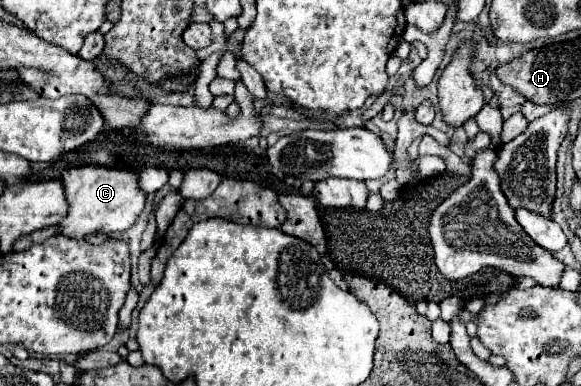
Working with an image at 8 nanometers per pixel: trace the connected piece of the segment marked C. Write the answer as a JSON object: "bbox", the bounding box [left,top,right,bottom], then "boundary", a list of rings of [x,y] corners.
{"bbox":[57,165,145,241],"boundary":[[[97,165],[73,167],[61,177],[69,211],[59,223],[57,235],[83,241],[91,233],[117,233],[129,229],[145,205],[145,193],[137,185],[137,173]]]}

